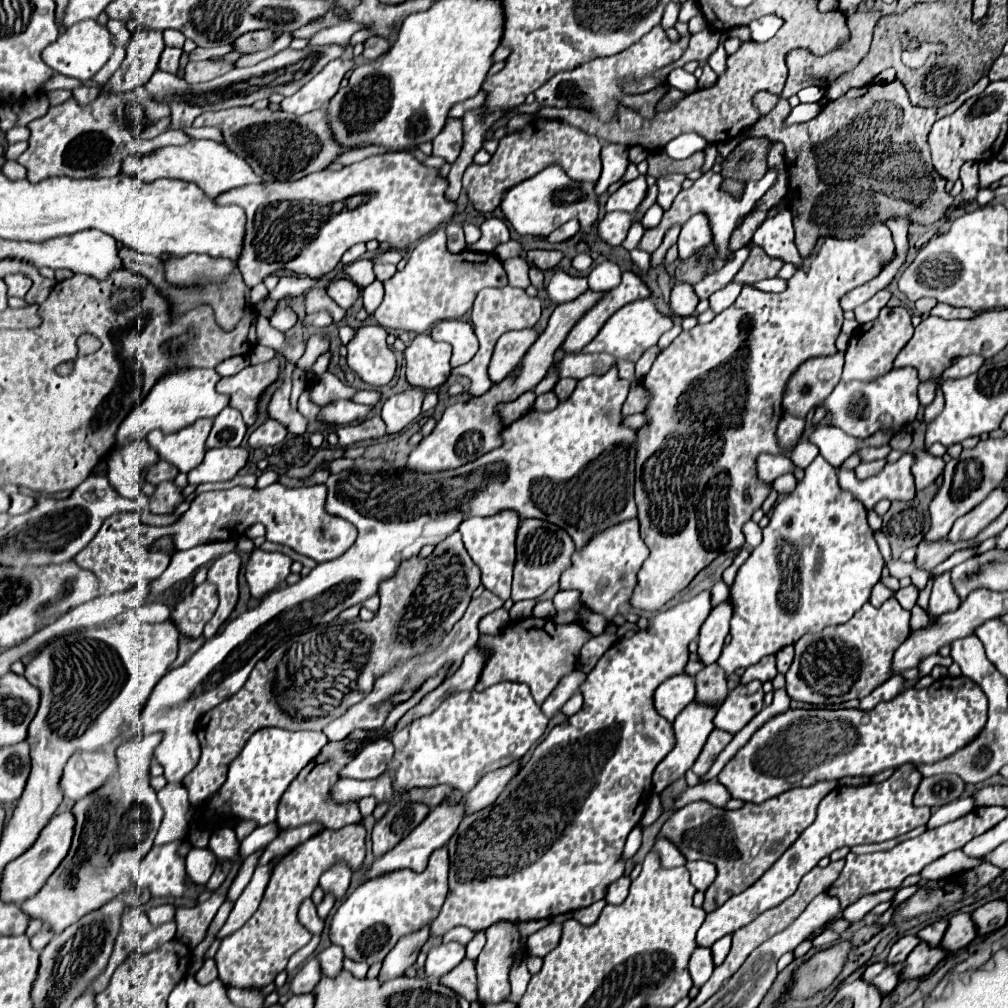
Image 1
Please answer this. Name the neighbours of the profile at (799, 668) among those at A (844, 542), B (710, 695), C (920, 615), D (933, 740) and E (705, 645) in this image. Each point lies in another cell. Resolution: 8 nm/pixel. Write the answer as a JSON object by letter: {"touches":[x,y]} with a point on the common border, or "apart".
{"A":{"touches":[831,624]},"B":"apart","C":{"touches":[909,620]},"D":{"touches":[825,706]},"E":"apart"}

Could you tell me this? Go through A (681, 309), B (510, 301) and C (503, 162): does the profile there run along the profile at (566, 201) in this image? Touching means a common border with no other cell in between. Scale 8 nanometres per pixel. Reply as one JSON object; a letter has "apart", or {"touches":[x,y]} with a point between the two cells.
{"A":"apart","B":"apart","C":{"touches":[540,171]}}

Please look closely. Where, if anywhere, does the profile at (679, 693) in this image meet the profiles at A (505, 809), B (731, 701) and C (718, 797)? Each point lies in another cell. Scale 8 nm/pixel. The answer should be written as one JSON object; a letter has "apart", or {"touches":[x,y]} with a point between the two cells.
{"A":{"touches":[654,693]},"B":"apart","C":"apart"}

